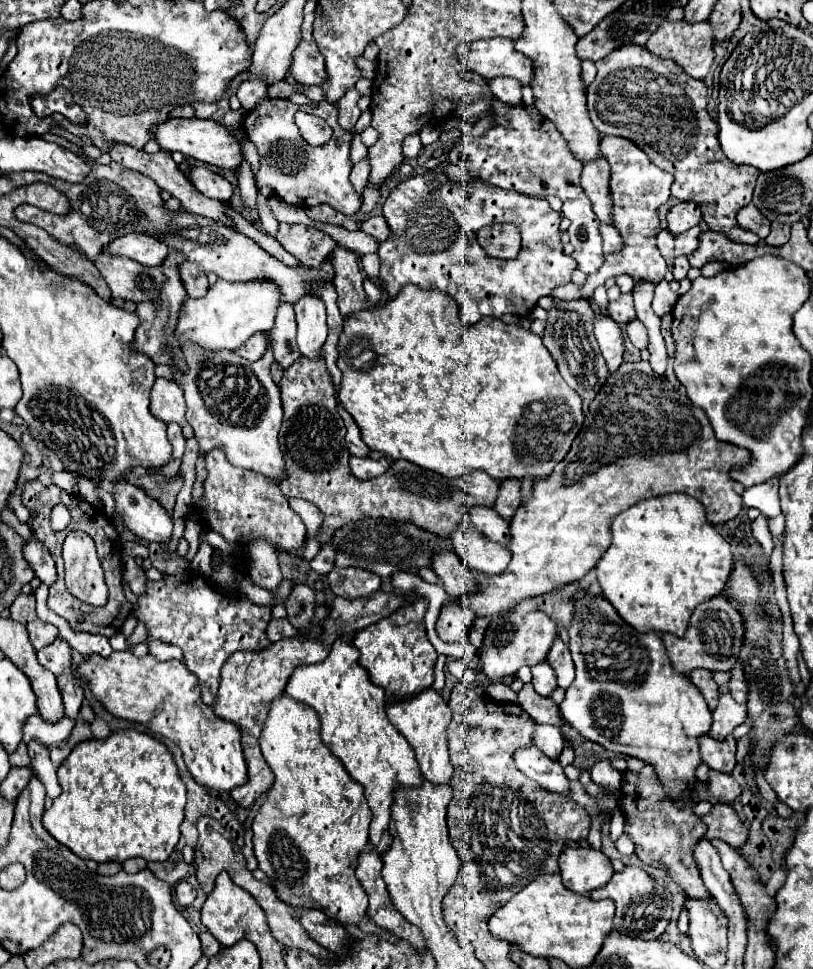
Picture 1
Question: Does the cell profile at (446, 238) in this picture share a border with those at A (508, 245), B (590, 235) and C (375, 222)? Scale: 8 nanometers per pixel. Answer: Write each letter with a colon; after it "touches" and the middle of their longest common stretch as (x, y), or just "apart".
A: touches (495, 256)
B: touches (499, 187)
C: touches (388, 226)

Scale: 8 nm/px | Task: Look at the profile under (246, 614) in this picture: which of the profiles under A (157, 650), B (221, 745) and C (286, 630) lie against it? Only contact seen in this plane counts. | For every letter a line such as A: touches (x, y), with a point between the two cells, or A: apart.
A: touches (170, 644)
B: touches (197, 683)
C: touches (264, 631)

